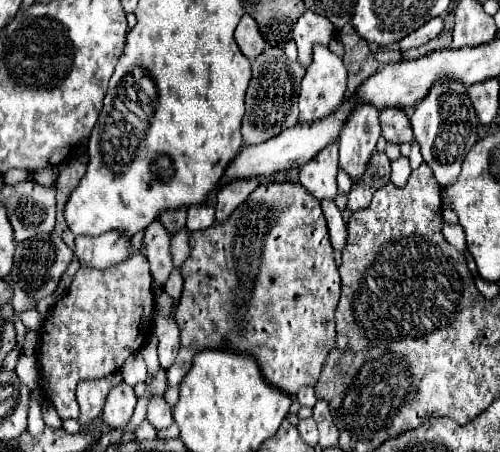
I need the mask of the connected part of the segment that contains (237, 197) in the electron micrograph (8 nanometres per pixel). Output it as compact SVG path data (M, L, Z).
M251 178L251 180L237 180L237 182L231 182L231 184L225 184L219 192L217 192L217 198L215 198L215 222L221 224L225 222L233 210L245 202L245 198L259 186L259 180L257 178Z

